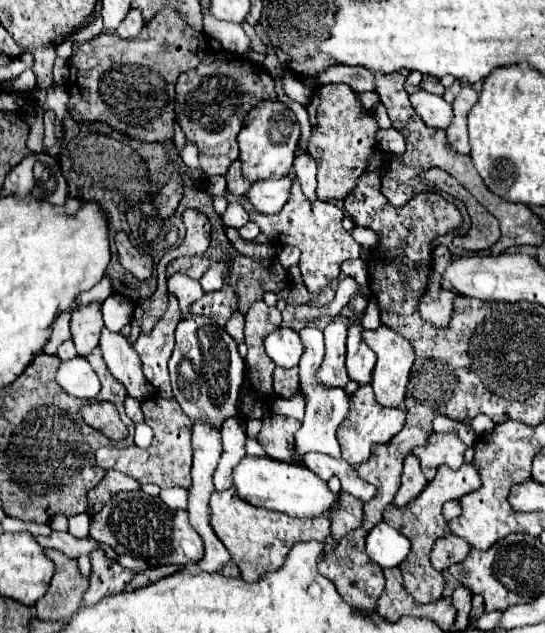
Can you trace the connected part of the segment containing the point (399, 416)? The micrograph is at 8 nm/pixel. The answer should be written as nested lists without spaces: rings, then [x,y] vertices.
[[[370,385],[358,387],[356,393],[352,393],[352,407],[350,407],[344,423],[340,423],[340,427],[336,431],[336,439],[342,449],[342,459],[348,461],[350,465],[366,463],[372,453],[372,445],[388,443],[404,427],[404,421],[406,421],[404,411],[400,411],[396,407],[380,407],[376,403]]]

